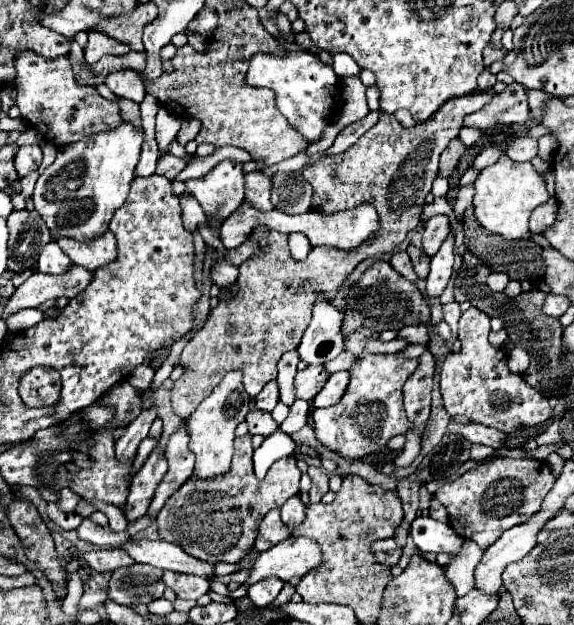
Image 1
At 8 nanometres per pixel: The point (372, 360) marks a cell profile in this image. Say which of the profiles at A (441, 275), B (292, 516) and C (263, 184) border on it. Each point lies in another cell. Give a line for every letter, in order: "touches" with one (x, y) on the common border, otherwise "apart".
A: apart
B: apart
C: apart

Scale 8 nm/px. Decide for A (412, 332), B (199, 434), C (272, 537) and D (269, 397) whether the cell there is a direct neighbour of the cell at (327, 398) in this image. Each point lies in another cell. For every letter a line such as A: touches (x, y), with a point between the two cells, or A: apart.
A: apart
B: apart
C: apart
D: apart

